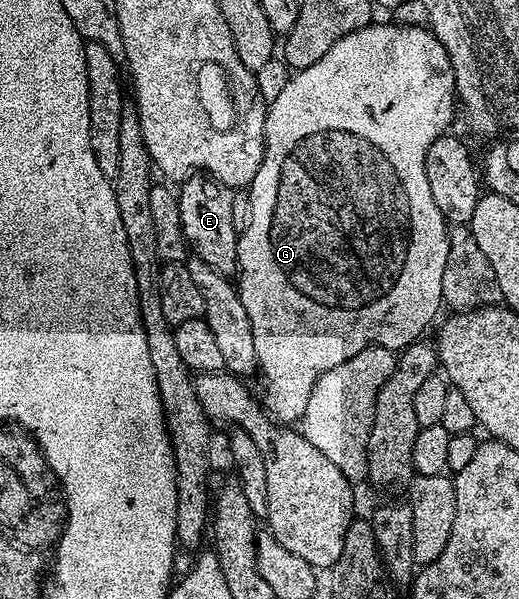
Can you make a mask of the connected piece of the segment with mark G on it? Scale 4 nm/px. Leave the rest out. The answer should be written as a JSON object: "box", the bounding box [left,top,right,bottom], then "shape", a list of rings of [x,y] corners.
{"box":[236,23,456,427],"shape":[[[371,23],[365,25],[362,29],[357,29],[348,35],[344,35],[344,39],[332,43],[331,49],[323,57],[316,59],[316,63],[312,63],[312,67],[304,67],[290,75],[294,77],[288,78],[283,83],[282,90],[275,95],[274,102],[272,100],[269,102],[266,110],[266,150],[264,151],[264,159],[260,163],[260,171],[256,171],[256,179],[252,179],[252,183],[248,186],[248,194],[250,193],[250,218],[247,219],[246,229],[244,225],[238,239],[236,284],[238,294],[240,295],[240,303],[244,303],[244,311],[248,311],[248,323],[252,323],[252,343],[256,343],[258,369],[260,373],[263,373],[263,389],[262,393],[260,392],[260,400],[265,405],[266,412],[275,421],[287,427],[301,422],[304,411],[308,407],[308,395],[312,395],[312,387],[316,387],[316,379],[320,375],[324,375],[324,371],[332,371],[332,367],[340,367],[340,363],[352,359],[352,355],[369,349],[372,345],[379,345],[385,349],[395,351],[405,349],[406,346],[419,340],[425,334],[422,332],[433,323],[434,316],[438,313],[438,308],[443,308],[444,305],[442,300],[442,284],[444,283],[444,267],[448,263],[448,223],[444,219],[444,215],[440,215],[440,207],[436,207],[436,199],[432,199],[432,191],[428,187],[428,175],[424,171],[424,159],[428,155],[428,147],[432,147],[432,143],[436,143],[436,139],[443,137],[447,130],[449,130],[446,128],[454,121],[454,105],[456,109],[454,72],[452,71],[452,63],[448,59],[448,51],[444,51],[440,39],[429,28],[422,25],[389,24],[377,25],[377,23]]]}

